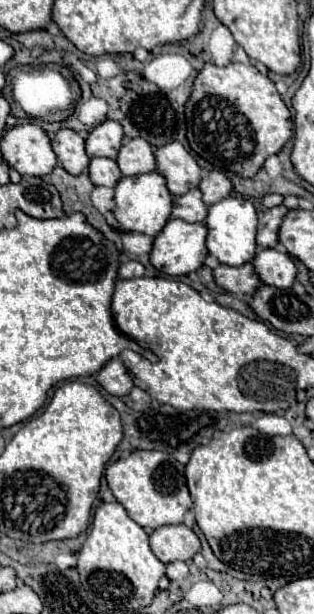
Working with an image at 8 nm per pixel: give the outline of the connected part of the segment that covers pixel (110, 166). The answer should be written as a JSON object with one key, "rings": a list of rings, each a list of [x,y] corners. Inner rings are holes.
{"rings":[[[90,158],[88,166],[88,176],[94,186],[116,186],[120,180],[120,168],[116,160],[110,158]]]}

